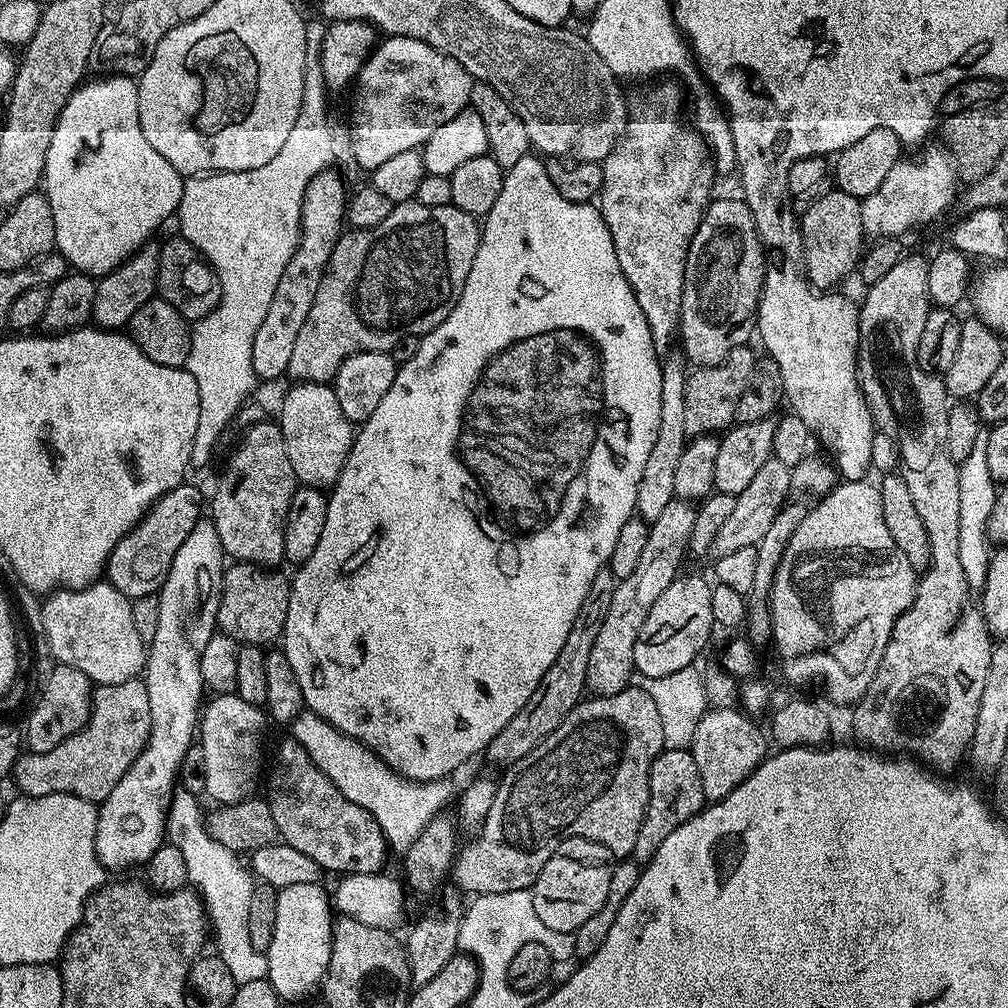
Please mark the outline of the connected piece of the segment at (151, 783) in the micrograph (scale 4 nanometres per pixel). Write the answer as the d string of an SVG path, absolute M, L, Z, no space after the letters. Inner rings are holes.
M202 518L194 526L194 530L190 530L190 534L186 534L186 542L182 542L182 546L178 546L178 554L174 554L174 562L170 566L170 570L166 574L164 584L161 586L158 597L158 630L155 631L154 638L146 648L146 667L142 673L144 685L148 688L150 694L150 734L146 746L142 750L142 754L138 754L138 758L134 758L134 762L130 766L130 770L126 770L126 774L122 774L122 778L118 782L118 786L114 786L114 790L110 790L110 794L106 799L99 801L98 811L96 814L96 837L94 838L94 846L96 847L96 857L104 863L105 869L120 872L123 868L132 868L135 864L140 866L147 865L148 860L154 854L154 850L158 850L161 844L166 840L166 823L170 818L168 807L172 804L172 787L175 789L178 784L180 775L180 767L182 766L182 758L186 758L186 750L190 750L190 746L198 736L198 721L202 715L202 699L200 695L205 695L206 689L204 679L202 678L202 670L200 669L200 659L202 658L202 650L206 648L206 642L210 640L213 632L217 631L216 611L220 605L220 591L224 588L224 570L226 567L226 553L222 542L218 538L218 530L215 523L211 519Z

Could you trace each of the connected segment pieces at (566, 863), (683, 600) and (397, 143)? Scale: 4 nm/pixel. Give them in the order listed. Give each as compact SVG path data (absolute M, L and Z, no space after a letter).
M572 836L569 840L563 840L550 854L550 862L542 866L538 878L531 886L534 911L538 918L552 931L576 933L593 914L598 914L606 902L606 894L610 894L610 874L614 867L612 851L598 842L590 842L581 836Z
M677 575L666 591L650 606L646 622L642 622L634 642L634 666L636 671L650 678L663 678L683 667L697 663L696 655L708 644L714 631L714 615L711 610L713 585L700 576Z
M388 36L381 44L379 41L354 81L356 101L352 104L352 156L357 166L371 170L382 166L386 158L402 154L402 150L419 149L430 134L442 126L442 122L450 122L454 114L469 107L473 83L472 75L455 58L426 42L405 36Z

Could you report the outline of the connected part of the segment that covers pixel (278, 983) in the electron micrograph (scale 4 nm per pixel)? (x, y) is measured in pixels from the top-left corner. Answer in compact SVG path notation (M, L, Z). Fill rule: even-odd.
M298 883L276 893L274 938L264 954L265 975L285 1003L302 999L315 986L317 989L328 972L334 918L327 891L320 887L319 883Z

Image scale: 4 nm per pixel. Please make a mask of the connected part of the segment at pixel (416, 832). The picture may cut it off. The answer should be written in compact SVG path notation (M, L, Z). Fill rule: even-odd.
M307 710L292 719L290 725L291 739L302 746L302 750L338 786L340 793L360 806L376 819L385 841L399 850L407 849L416 841L425 827L432 824L441 815L448 803L453 803L458 788L451 779L443 780L407 780L399 776L392 768L386 766L362 742L358 742L330 726L321 716ZM453 795L453 796L452 796Z

